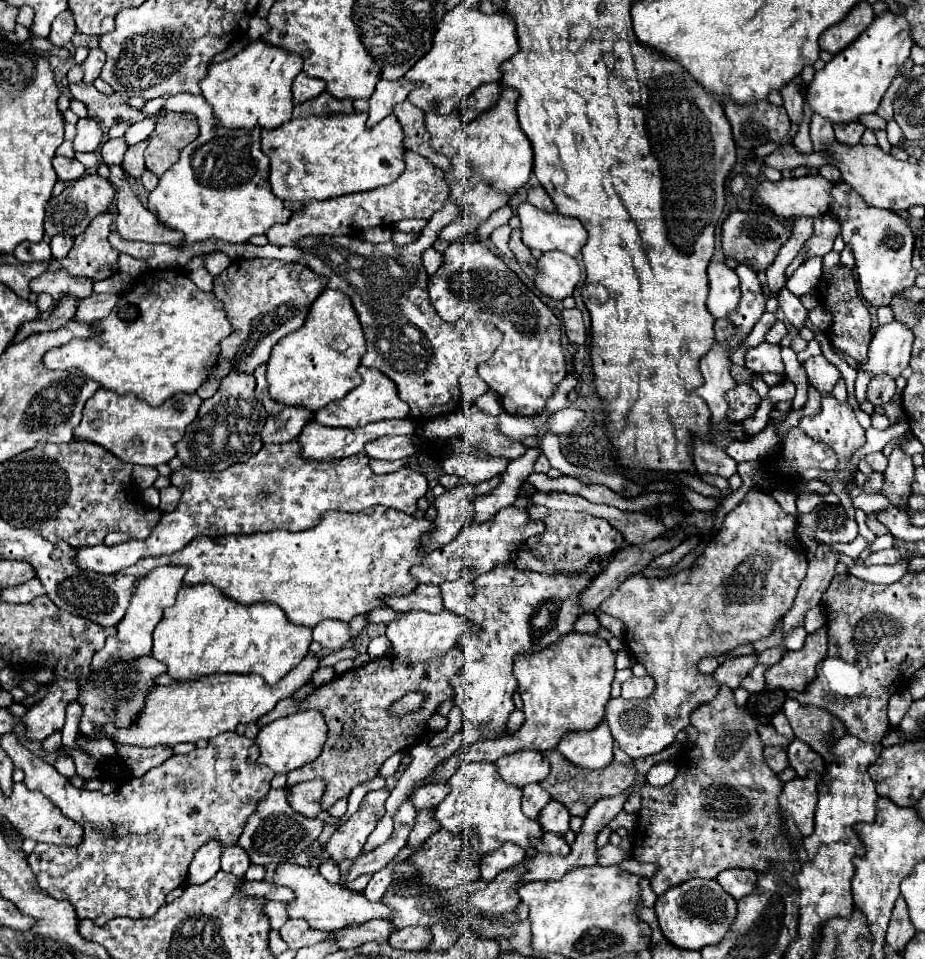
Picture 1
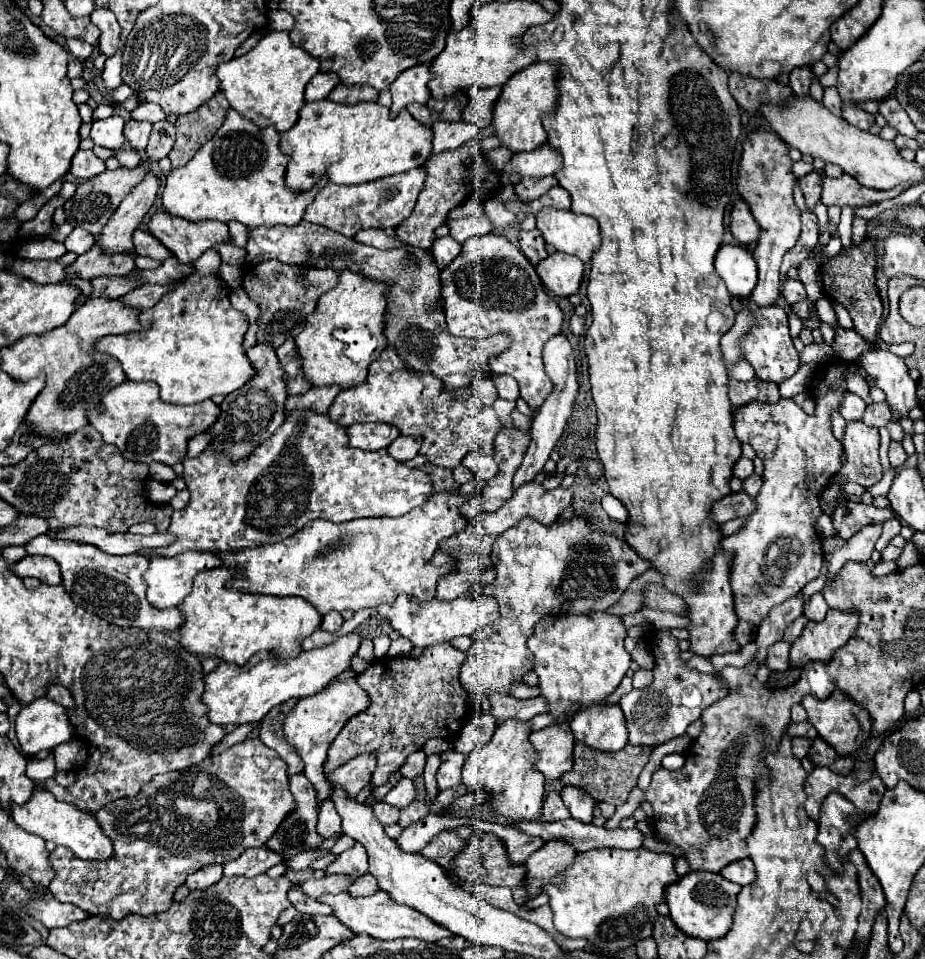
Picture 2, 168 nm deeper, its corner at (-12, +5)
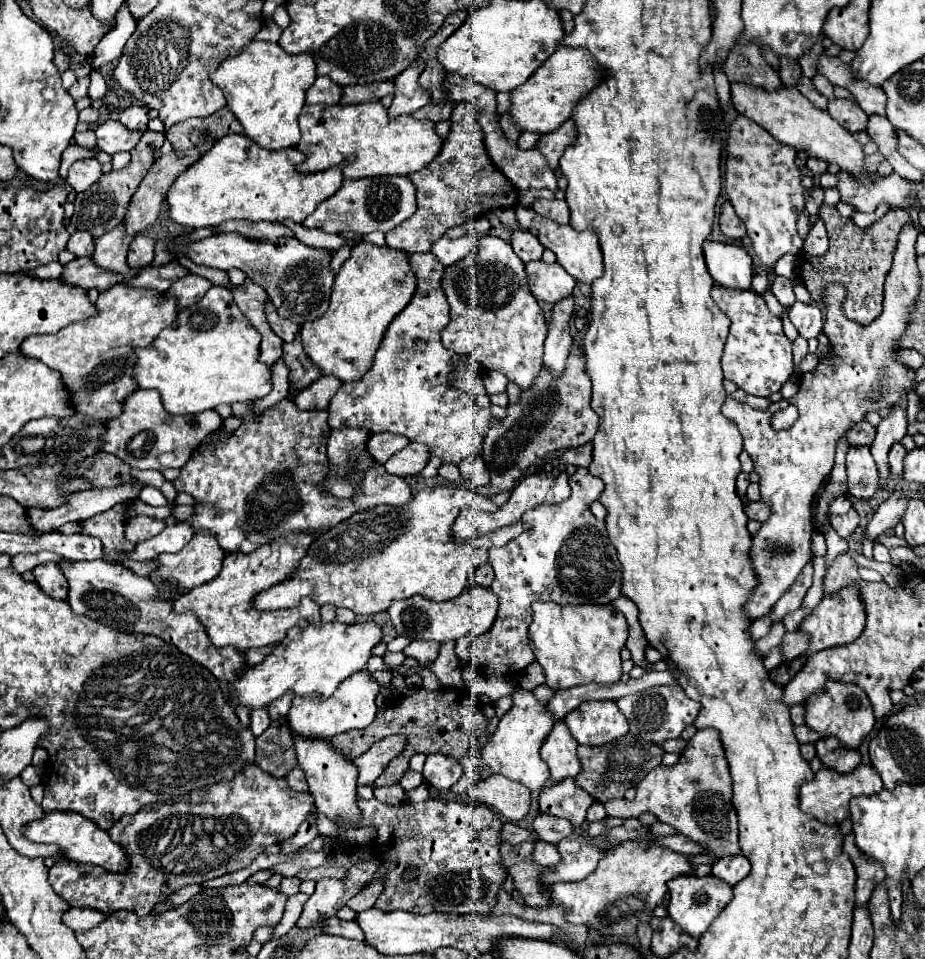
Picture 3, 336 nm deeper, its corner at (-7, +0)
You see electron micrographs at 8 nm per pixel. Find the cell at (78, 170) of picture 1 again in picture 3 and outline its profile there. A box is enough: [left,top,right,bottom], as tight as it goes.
[66,159,102,193]

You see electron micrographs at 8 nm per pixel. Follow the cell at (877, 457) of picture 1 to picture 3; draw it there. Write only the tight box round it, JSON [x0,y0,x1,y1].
[890,443,906,475]

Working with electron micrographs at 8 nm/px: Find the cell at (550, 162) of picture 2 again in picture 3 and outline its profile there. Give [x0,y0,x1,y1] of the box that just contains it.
[536,121,574,171]

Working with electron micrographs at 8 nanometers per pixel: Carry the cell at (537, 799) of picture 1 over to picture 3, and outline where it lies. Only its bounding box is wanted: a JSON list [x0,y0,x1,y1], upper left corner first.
[534,813,574,845]

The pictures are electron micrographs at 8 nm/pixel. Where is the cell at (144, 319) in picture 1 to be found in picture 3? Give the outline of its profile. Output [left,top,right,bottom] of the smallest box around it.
[134,285,270,415]

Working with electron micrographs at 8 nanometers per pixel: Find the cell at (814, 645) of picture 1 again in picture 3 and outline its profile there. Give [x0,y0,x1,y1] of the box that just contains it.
[800,587,866,657]

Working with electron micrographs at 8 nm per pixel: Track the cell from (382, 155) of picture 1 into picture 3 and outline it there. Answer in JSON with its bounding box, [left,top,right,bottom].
[296,103,442,179]

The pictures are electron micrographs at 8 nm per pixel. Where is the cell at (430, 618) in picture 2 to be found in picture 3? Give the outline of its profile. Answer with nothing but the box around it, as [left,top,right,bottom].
[388,587,498,641]

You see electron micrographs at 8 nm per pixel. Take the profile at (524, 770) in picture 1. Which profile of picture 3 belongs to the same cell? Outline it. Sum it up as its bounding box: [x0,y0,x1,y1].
[540,721,580,781]

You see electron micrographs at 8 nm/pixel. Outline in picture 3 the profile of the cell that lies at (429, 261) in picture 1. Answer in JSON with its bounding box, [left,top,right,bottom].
[432,233,478,265]

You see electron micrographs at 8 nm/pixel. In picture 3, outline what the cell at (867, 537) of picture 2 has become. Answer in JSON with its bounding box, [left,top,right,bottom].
[864,491,906,541]

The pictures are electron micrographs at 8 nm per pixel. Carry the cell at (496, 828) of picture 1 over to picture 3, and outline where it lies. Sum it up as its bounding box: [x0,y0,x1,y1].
[482,689,556,791]

